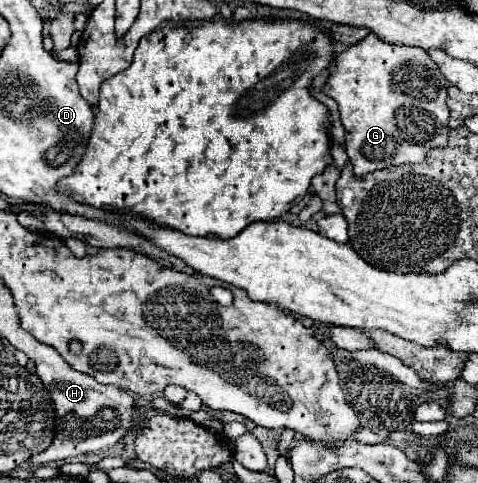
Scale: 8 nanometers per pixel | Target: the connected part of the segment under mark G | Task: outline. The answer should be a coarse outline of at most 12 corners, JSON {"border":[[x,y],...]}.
{"border":[[370,33],[322,91],[358,177],[448,143],[446,79]]}

